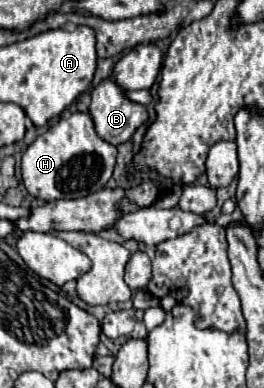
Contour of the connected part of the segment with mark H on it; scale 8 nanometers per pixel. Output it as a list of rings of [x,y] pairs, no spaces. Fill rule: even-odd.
[[[71,113],[51,125],[23,153],[23,185],[35,199],[79,199],[105,187],[113,175],[115,157],[117,149],[95,133],[89,113]]]

